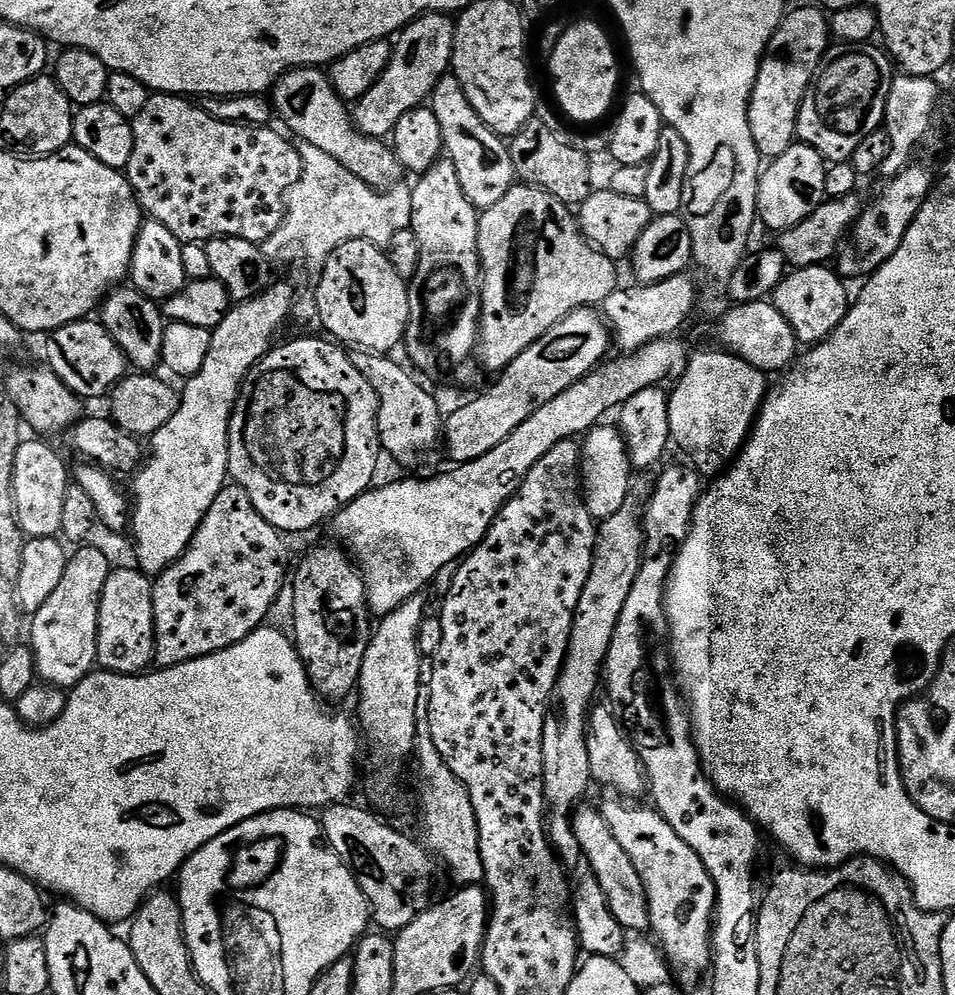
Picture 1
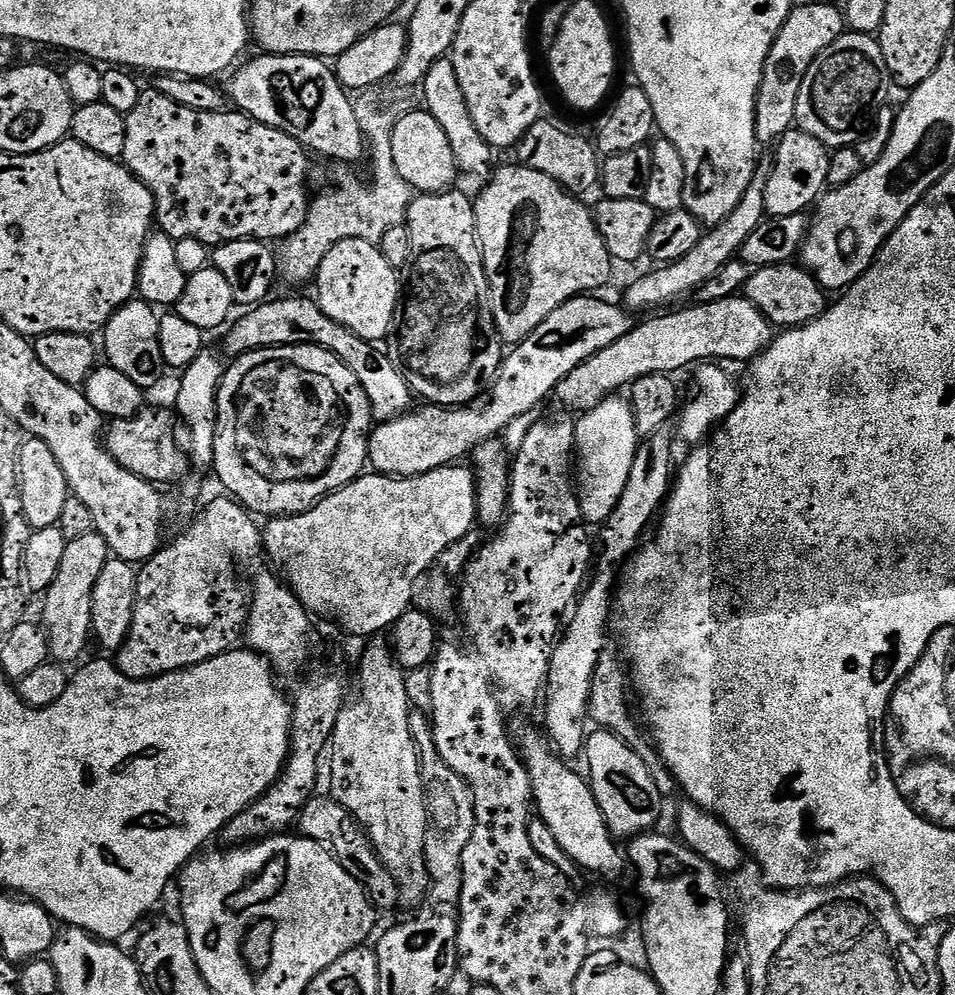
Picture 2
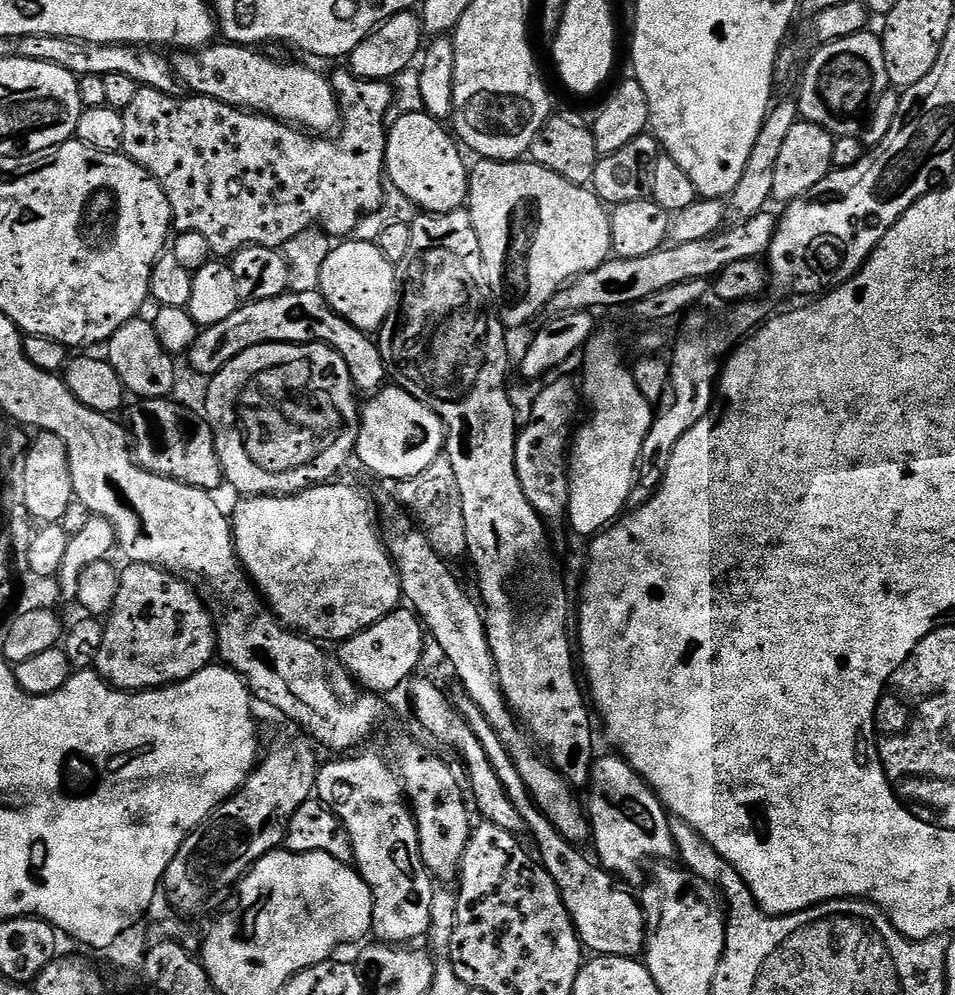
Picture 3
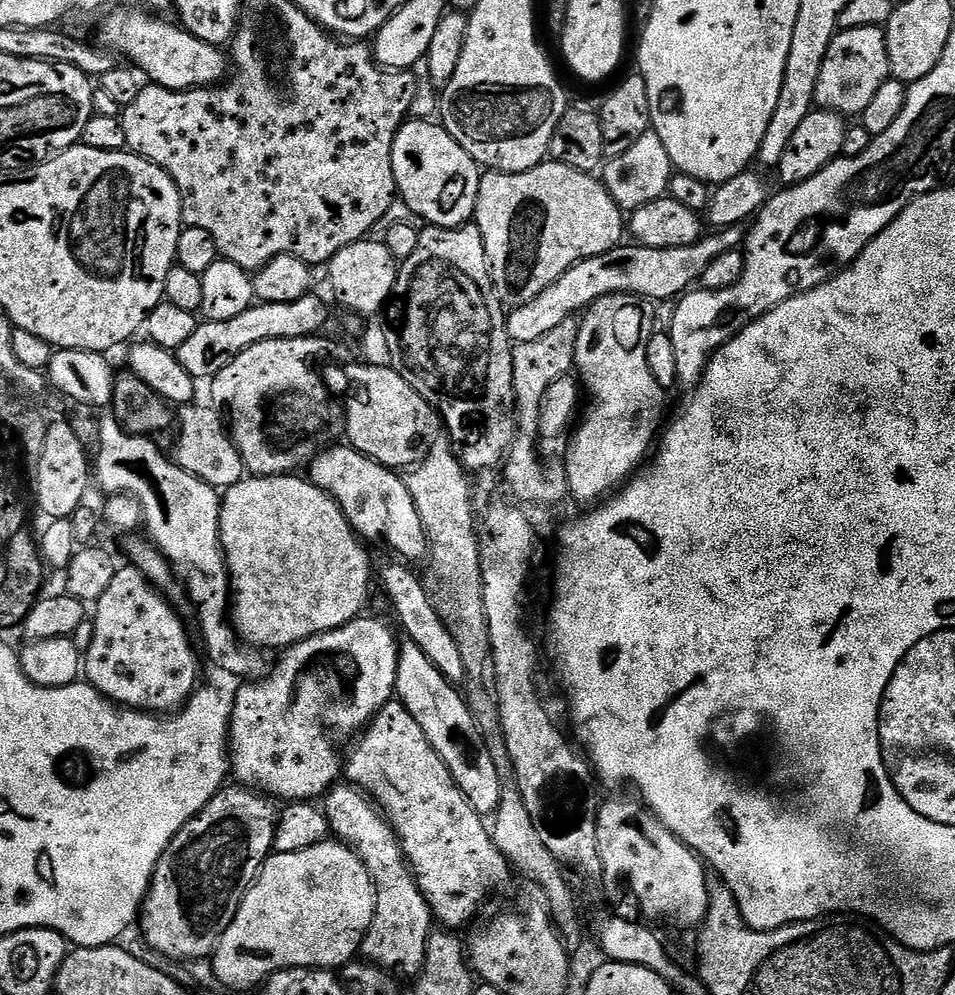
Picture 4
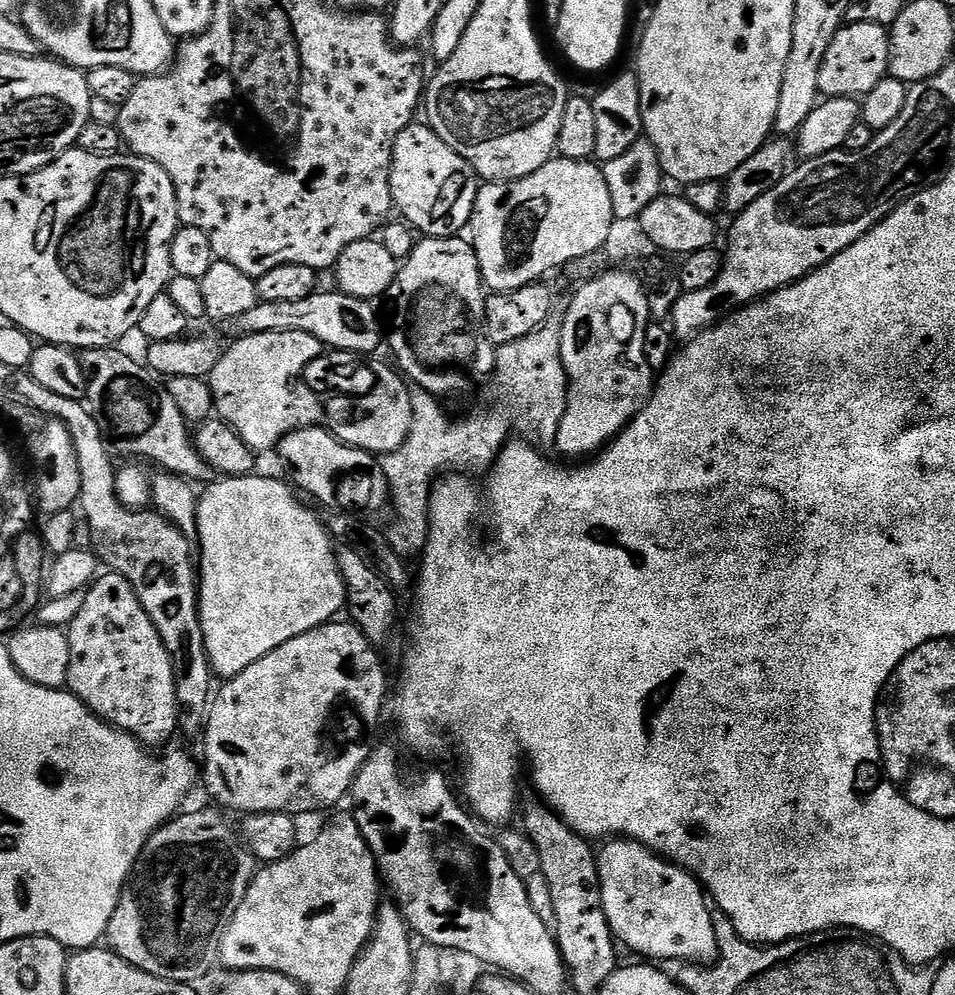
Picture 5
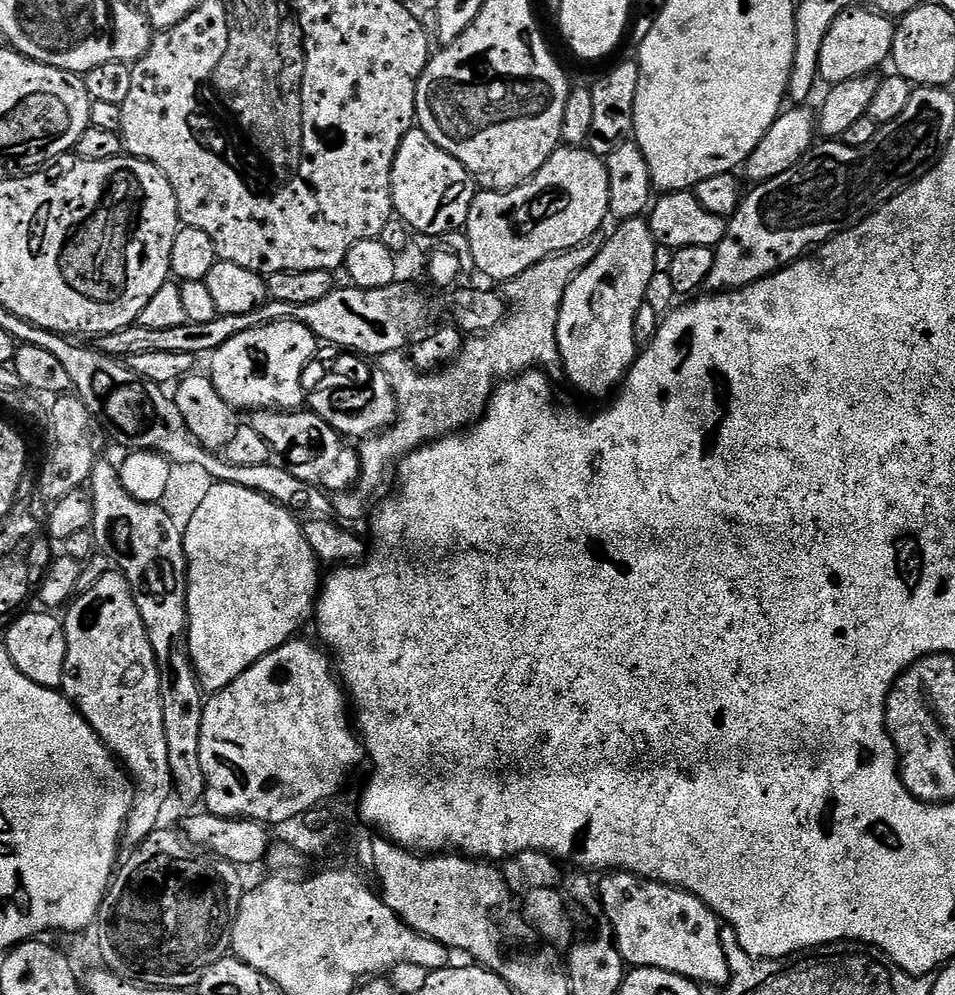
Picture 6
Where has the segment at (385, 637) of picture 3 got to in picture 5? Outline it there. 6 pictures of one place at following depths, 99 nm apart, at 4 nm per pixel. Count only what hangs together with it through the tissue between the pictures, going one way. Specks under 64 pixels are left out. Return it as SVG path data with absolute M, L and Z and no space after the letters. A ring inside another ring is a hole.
M329 622L310 630L306 634L298 634L298 638L290 638L290 642L282 642L278 650L270 650L266 658L258 658L254 666L246 666L242 674L223 681L224 689L215 693L208 709L206 727L202 733L204 740L204 764L202 760L202 784L208 787L215 803L221 809L233 808L239 814L253 812L284 812L287 816L301 818L307 812L324 812L332 808L340 799L347 797L352 790L352 783L368 761L368 755L374 747L372 731L380 720L380 711L384 708L384 695L388 692L388 676L384 673L384 664L372 641L364 637L364 631L351 622Z

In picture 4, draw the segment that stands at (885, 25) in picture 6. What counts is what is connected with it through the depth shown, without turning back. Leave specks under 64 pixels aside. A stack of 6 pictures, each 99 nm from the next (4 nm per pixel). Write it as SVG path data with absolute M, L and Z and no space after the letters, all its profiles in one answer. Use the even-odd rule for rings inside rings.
M884 28L837 31L826 50L826 62L822 62L818 86L814 86L817 109L837 112L845 118L858 118L864 113L866 106L870 106L870 101L874 99L878 86L890 78L884 33Z

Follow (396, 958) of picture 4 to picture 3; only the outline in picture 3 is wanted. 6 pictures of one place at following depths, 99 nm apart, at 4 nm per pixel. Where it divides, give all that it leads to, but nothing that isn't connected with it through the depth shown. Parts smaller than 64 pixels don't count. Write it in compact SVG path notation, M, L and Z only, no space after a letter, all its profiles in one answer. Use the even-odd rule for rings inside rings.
M357 751L344 754L332 761L321 763L316 779L315 795L344 823L352 842L354 867L366 883L372 887L374 914L371 935L377 941L393 946L408 946L419 938L427 937L430 926L430 905L437 885L422 858L416 818L412 814L404 786L397 769L388 764L376 752Z

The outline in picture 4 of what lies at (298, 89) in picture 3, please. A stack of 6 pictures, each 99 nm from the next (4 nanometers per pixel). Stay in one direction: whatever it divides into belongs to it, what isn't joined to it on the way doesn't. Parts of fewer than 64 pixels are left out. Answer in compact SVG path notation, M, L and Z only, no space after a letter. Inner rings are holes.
M120 8L109 11L96 32L95 43L105 52L117 57L125 56L129 65L141 68L153 85L175 92L187 92L189 88L216 86L229 75L230 60L219 47L194 38L175 23L159 20L159 15L140 8Z

